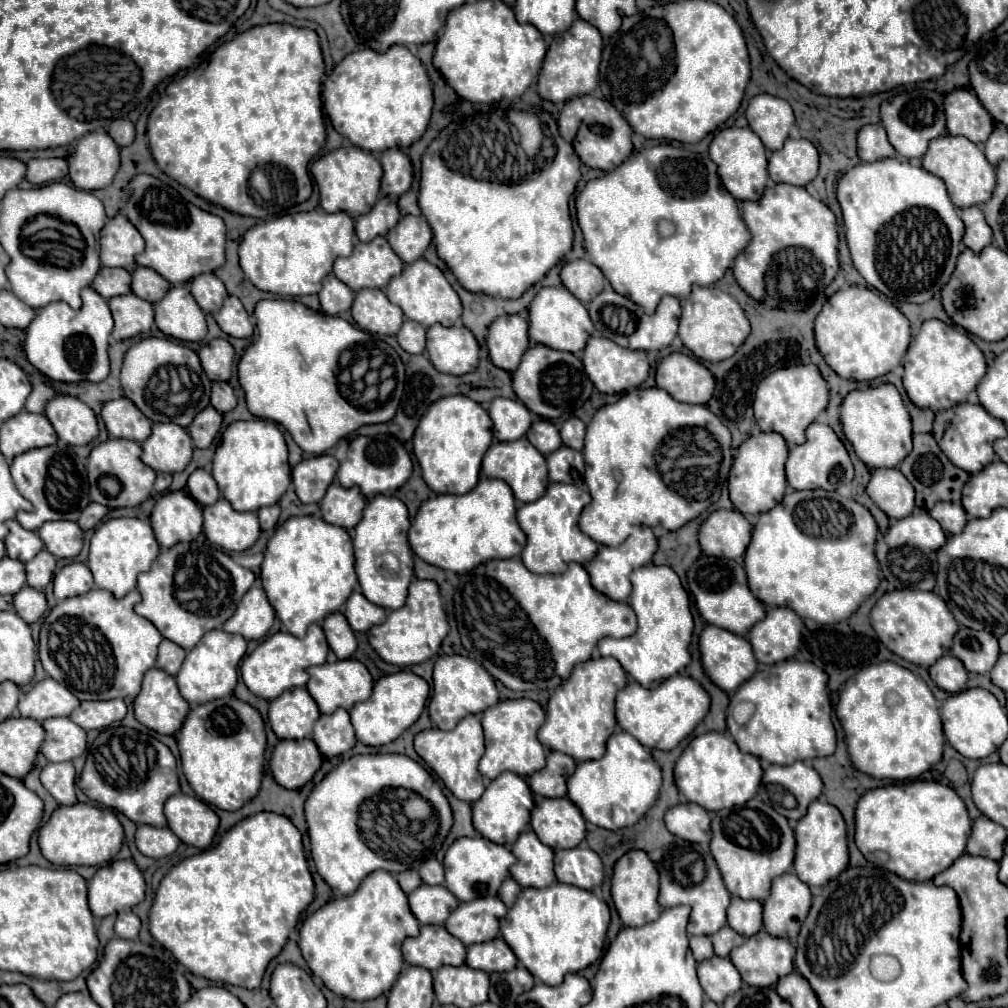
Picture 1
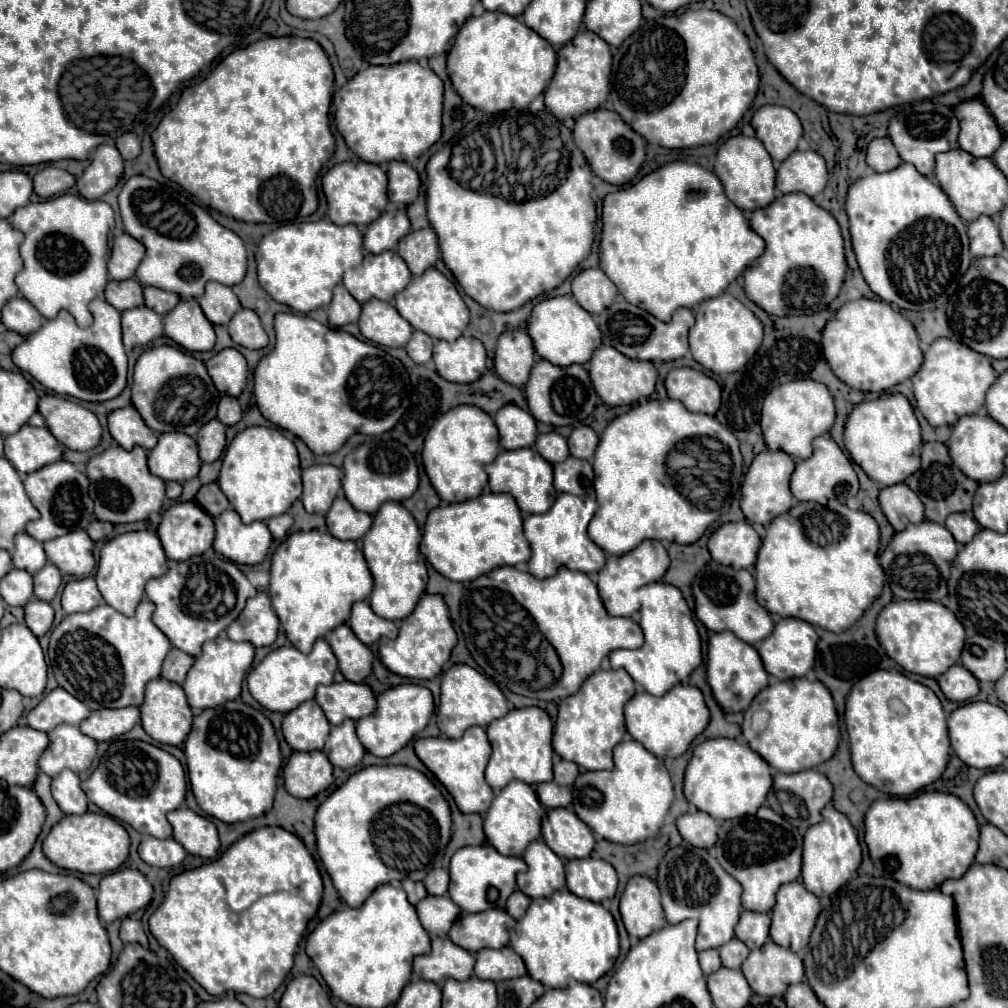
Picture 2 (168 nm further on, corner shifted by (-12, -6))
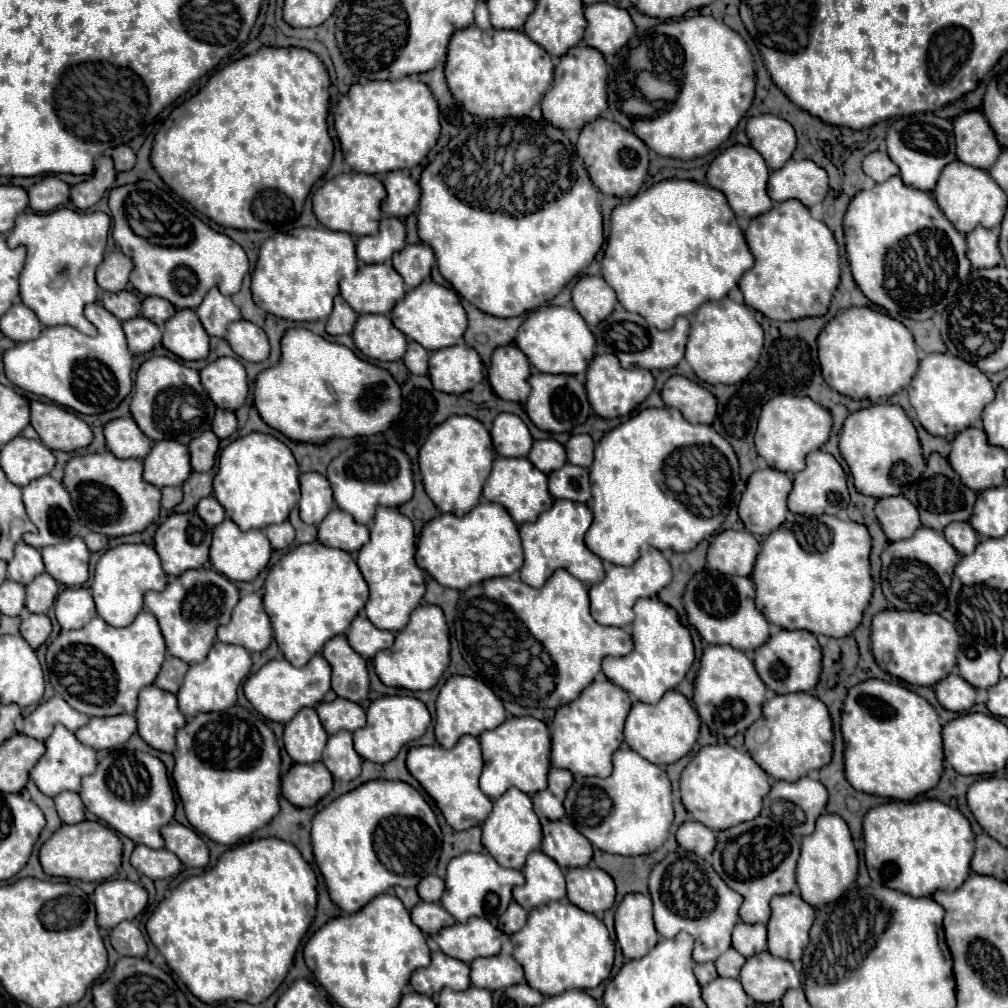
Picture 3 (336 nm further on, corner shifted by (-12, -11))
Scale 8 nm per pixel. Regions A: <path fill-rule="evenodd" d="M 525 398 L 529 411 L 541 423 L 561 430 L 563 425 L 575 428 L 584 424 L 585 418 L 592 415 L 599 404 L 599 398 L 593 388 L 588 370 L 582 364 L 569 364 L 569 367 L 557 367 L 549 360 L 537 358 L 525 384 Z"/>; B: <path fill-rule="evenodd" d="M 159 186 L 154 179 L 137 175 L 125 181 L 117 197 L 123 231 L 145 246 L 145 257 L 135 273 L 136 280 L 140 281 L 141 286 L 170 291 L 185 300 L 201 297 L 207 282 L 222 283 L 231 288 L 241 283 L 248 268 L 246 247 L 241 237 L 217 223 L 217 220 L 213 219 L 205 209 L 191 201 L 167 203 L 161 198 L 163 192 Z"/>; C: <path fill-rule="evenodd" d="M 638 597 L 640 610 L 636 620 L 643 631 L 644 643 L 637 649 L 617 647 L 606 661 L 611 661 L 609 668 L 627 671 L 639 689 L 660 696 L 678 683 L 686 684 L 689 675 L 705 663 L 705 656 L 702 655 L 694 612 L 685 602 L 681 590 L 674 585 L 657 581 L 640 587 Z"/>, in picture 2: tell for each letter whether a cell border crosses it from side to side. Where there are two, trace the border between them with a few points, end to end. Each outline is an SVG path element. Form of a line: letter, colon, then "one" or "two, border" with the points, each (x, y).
A: one
B: one
C: one

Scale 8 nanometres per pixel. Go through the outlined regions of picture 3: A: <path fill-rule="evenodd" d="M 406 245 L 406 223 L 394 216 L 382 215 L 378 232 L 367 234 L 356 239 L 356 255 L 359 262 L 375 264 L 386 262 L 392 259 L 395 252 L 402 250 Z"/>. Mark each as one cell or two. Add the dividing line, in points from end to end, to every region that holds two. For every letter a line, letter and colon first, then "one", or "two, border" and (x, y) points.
A: one

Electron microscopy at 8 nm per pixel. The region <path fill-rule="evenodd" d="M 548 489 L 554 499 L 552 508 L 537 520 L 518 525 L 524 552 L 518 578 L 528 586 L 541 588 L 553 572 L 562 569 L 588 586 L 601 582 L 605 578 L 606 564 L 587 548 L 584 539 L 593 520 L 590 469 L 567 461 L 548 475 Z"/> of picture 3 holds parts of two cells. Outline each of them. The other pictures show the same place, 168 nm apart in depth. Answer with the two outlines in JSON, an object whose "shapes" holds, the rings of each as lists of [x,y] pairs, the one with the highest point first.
{"shapes":[[[[567,461],[562,468],[548,475],[548,489],[553,499],[591,504],[590,469]]],[[[554,499],[552,508],[539,515],[537,520],[518,525],[524,552],[518,578],[528,586],[541,588],[553,572],[562,569],[588,586],[601,582],[605,578],[606,564],[587,548],[584,539],[592,520],[591,504]]]]}

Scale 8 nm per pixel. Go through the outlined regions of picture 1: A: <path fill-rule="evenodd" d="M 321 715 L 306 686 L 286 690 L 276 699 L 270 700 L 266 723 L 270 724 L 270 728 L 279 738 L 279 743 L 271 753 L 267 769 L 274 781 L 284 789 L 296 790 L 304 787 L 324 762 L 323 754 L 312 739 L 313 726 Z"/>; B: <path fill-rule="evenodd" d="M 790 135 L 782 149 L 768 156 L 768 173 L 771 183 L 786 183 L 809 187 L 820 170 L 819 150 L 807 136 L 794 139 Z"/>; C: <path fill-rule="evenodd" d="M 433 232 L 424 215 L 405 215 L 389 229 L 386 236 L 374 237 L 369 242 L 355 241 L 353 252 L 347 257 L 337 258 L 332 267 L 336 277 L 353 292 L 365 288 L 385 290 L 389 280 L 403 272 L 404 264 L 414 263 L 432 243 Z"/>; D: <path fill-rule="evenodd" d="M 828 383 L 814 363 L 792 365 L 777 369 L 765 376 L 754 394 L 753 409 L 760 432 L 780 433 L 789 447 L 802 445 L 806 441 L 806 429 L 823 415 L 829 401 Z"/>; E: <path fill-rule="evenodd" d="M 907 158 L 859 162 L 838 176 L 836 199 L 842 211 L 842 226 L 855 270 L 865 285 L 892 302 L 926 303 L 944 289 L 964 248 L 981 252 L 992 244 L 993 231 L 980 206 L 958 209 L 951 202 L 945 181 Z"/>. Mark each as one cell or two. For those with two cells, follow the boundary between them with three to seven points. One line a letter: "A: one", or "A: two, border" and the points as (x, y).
A: two, border (311, 738), (282, 738), (279, 740)
B: one
C: two, border (386, 236), (388, 245), (404, 263)
D: one
E: two, border (959, 209), (957, 211), (958, 216), (964, 226), (961, 242), (965, 246)

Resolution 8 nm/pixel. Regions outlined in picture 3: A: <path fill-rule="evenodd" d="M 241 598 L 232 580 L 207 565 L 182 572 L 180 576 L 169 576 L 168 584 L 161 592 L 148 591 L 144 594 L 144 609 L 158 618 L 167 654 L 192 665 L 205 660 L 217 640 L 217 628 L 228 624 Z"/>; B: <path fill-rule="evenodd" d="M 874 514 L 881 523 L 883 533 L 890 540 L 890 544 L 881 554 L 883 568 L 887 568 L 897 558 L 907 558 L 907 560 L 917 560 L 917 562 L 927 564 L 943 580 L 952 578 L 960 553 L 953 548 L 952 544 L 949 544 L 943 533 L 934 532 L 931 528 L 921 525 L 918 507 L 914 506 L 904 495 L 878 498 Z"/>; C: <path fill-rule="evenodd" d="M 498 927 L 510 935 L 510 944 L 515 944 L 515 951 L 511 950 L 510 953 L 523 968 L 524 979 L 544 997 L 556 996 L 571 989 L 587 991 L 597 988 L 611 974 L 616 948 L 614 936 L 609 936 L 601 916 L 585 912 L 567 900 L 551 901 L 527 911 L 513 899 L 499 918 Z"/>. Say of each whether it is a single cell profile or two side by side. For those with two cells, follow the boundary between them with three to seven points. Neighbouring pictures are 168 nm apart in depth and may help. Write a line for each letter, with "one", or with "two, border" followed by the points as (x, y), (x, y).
A: one
B: two, border (921, 526), (908, 537), (890, 542)
C: two, border (528, 911), (524, 925), (510, 935)

